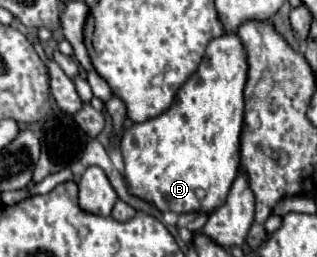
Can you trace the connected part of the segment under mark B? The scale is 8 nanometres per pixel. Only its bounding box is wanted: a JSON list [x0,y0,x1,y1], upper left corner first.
[120,35,246,215]

